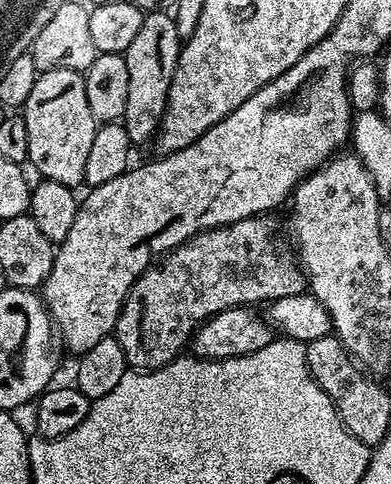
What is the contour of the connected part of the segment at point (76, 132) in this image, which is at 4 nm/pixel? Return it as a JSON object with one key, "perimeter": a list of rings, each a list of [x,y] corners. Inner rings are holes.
{"perimeter":[[[46,70],[36,75],[34,89],[26,96],[26,104],[22,107],[26,120],[28,140],[28,162],[40,173],[41,179],[57,182],[63,186],[79,187],[86,176],[86,160],[90,156],[90,147],[94,144],[96,127],[95,116],[90,112],[90,104],[86,100],[86,84],[84,75],[78,70]]]}

